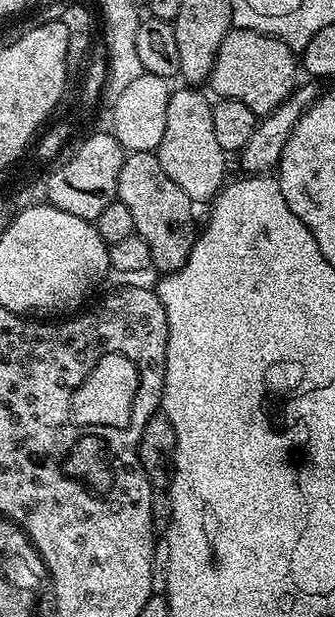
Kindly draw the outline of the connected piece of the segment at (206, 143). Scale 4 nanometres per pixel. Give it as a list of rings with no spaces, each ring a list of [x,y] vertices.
[[[174,89],[169,95],[167,104],[166,127],[163,131],[162,142],[155,151],[159,164],[163,164],[163,172],[187,192],[194,204],[208,203],[217,197],[221,187],[226,185],[225,158],[227,151],[219,148],[215,140],[215,128],[211,125],[213,111],[210,99],[200,94],[200,89]]]

